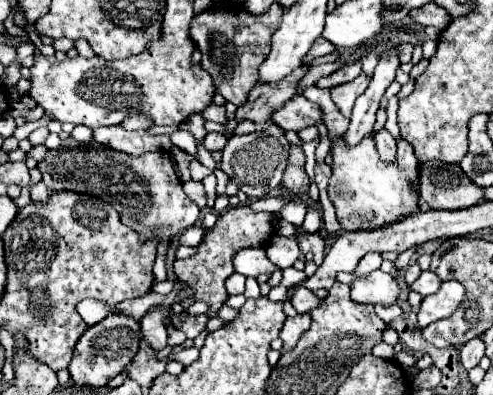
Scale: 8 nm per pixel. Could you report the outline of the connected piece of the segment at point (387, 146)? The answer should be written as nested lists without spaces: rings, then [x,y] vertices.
[[[384,128],[378,134],[374,134],[374,142],[378,148],[378,154],[384,162],[394,162],[396,156],[396,140],[390,136],[390,132]]]

